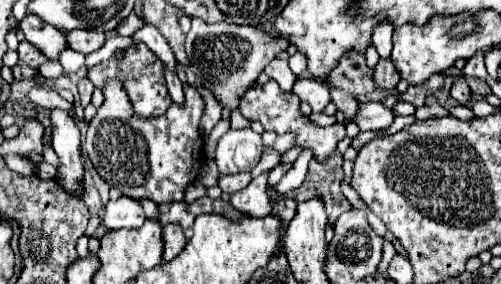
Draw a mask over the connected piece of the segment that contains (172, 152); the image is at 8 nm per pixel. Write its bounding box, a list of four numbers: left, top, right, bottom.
[85,79,205,205]

